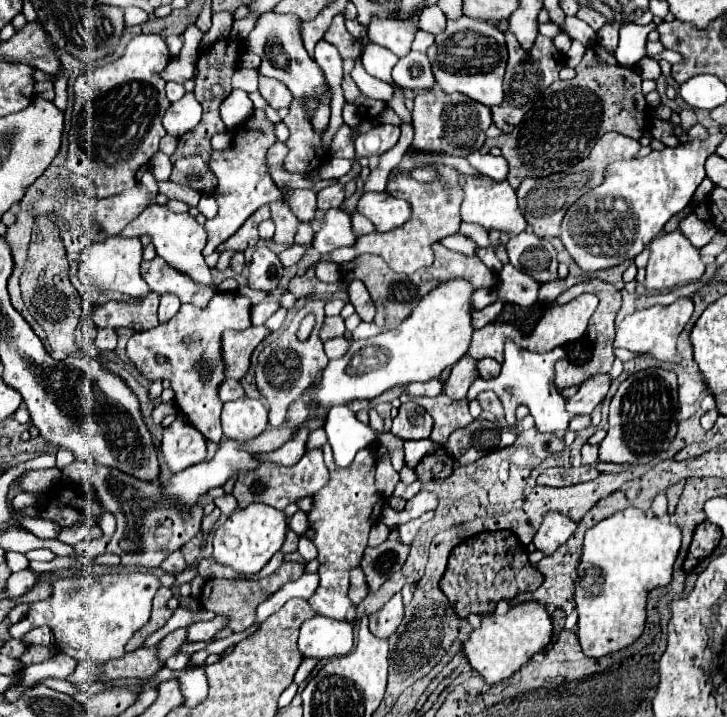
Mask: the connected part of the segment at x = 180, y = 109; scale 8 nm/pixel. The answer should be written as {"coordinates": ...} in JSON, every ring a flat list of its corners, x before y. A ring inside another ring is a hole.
{"coordinates":[[186,93,178,103,172,103,170,109,166,111,164,127,166,127,168,135,180,137,198,125,200,115,202,115,202,109,200,109,200,103,196,101,194,93]]}

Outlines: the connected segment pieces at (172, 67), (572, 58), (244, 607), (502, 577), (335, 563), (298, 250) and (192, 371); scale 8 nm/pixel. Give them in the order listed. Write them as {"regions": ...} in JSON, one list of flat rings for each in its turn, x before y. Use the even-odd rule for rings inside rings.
{"regions":[[[196,25,188,27,182,35,184,39,184,47,180,51,180,55,176,59,172,59,168,63,168,67,162,71,162,79,164,81,176,81,176,83,184,83,186,79,190,79,196,71,196,61,198,61,198,41,202,39,202,33]],[[574,41,572,47,570,47,570,51,566,53,566,57,568,57,568,65,570,65,570,67,576,67,576,65,580,63,582,55,584,55,584,47,582,47,582,43]],[[290,561,290,563,282,563,272,575,268,575,264,579,256,579,256,581,250,581,250,579,208,579,202,589,200,605,208,611,214,611,216,615,226,615,229,619,228,628,234,633,242,632,254,623,258,603,266,601,274,591,278,591,278,587,286,585,288,581,296,581,302,573,304,573,304,565]],[[486,531,452,549,446,573,440,579,440,589,450,601,454,613,468,617,470,613,494,613,500,601,510,601,520,591,538,589,542,579,542,573,530,565,526,547,512,531]],[[326,443,324,447,324,463,330,471,328,483,314,495,314,509,308,513,310,527,316,529,314,545,318,547,320,561,320,585,316,593,310,597,310,605,318,615,326,615,332,619,346,619,352,609,352,601,348,599,350,585,350,569,360,563,360,557,368,543,368,533,374,523,380,521,382,513,382,497,374,485,374,469,376,457,370,449,362,449,356,453,356,459,346,467,338,467,332,457,332,449]],[[294,245,294,249,284,249,282,253,278,253,278,257,280,257,280,261,282,261,282,265,284,267,292,267,292,265,296,265,298,261,300,261,300,257,302,257,302,253,308,249,308,245]],[[238,291,218,293,206,309,198,309,194,305,182,305,180,311,168,323,132,335,126,345,126,355,140,371,140,375,144,375,148,381,168,379,174,389,174,399,180,413,204,437,217,444,223,436,223,431,220,429,222,401,218,397,218,389,224,381,222,333,226,329,248,329,252,323,250,307,252,307,250,299],[156,355,166,357,166,361,158,363]]]}

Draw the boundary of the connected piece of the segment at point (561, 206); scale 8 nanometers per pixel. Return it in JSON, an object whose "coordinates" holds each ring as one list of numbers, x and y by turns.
{"coordinates":[[606,133,596,141,592,153,586,159,582,159,580,163,576,163,572,169,544,177,544,179,524,179,520,189,518,189,518,207,522,209,528,225,532,225,534,235,558,237,560,235,560,223,562,223,562,217,568,211,568,207,576,199,580,199,586,191,590,191,602,183,604,171,610,163,614,163,618,159,634,159,638,149,640,149,638,141,634,141,630,137,624,137,620,133]]}

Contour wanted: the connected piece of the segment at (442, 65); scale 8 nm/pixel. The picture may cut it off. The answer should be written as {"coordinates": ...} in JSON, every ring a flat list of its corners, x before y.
{"coordinates":[[470,17,448,21,444,33,436,37,434,45,426,51,426,55,430,59,434,79,442,91,446,93,458,91,474,101,480,101,486,107,494,107,502,103,504,99,502,79,504,79,508,51,506,51,504,33,500,29]]}

